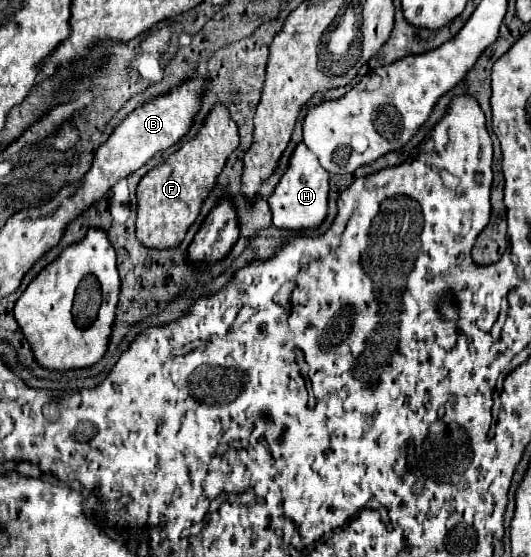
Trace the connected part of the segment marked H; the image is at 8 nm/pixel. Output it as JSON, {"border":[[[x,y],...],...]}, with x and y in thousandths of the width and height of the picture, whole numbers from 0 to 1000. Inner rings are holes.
{"border":[[[563,257],[537,314],[529,318],[525,332],[518,336],[514,350],[507,354],[507,368],[514,379],[514,404],[525,411],[597,411],[616,390],[616,357],[620,357],[620,314],[601,300],[593,278]]]}

